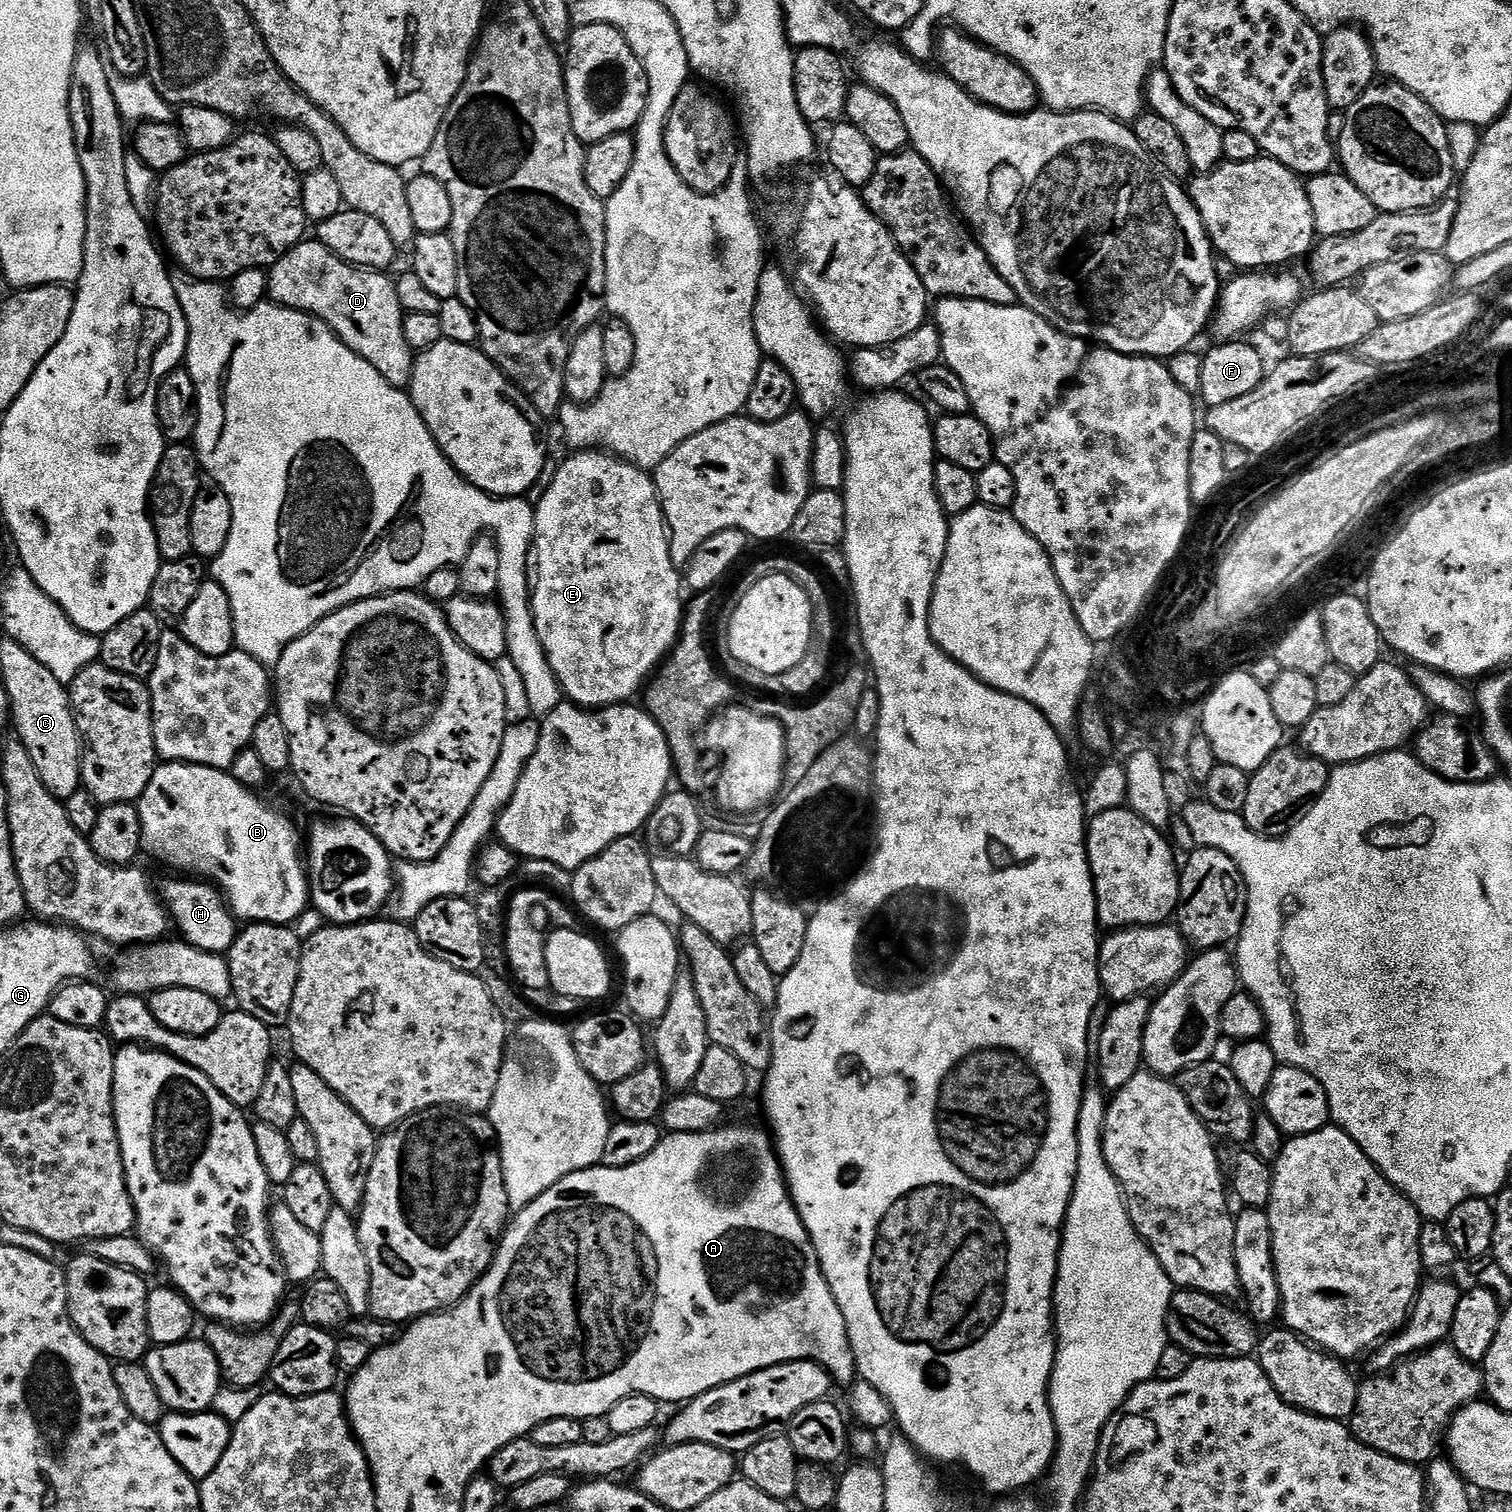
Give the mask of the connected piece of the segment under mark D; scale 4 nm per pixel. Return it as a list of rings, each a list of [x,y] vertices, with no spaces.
[[[305,238],[294,245],[277,264],[272,265],[268,272],[268,296],[281,308],[292,308],[295,312],[305,312],[307,316],[321,320],[347,348],[366,358],[366,362],[370,362],[370,366],[374,366],[374,370],[378,370],[378,374],[382,374],[390,386],[407,389],[411,385],[414,353],[406,342],[406,334],[402,334],[406,313],[399,304],[391,275],[373,272],[370,268],[356,268],[335,256],[319,240]]]

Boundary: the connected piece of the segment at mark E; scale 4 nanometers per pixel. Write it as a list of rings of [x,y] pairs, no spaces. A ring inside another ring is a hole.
[[[576,450],[571,454],[573,456],[553,474],[548,489],[540,496],[540,501],[535,501],[534,504],[536,535],[534,537],[534,583],[531,585],[532,617],[546,658],[560,683],[561,693],[573,704],[579,704],[580,707],[589,710],[599,710],[613,708],[616,704],[629,703],[633,699],[631,696],[636,696],[639,692],[641,695],[650,677],[663,665],[666,657],[676,647],[686,604],[684,600],[680,601],[682,572],[670,554],[668,523],[664,520],[664,511],[660,505],[655,479],[637,464],[629,464],[627,460],[622,460],[603,450]]]

